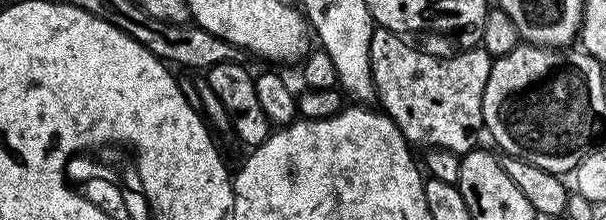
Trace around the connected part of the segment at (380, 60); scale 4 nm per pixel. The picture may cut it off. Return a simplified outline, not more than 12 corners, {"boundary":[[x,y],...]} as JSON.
{"boundary":[[380,26],[372,80],[414,147],[460,156],[484,131],[493,57],[437,56]]}

